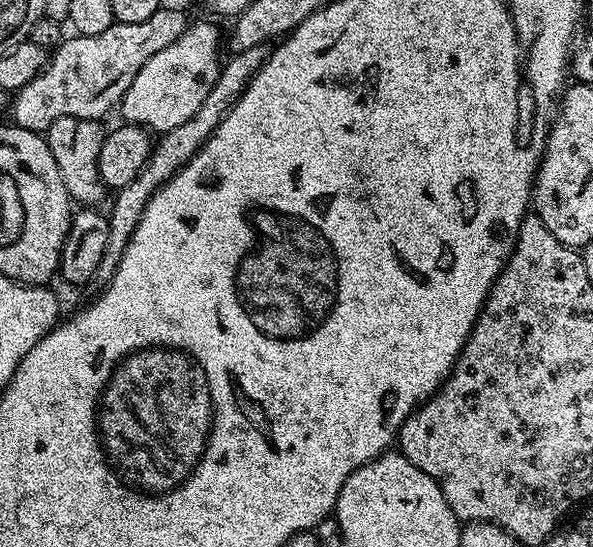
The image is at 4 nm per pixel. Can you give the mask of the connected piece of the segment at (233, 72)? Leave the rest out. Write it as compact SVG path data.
M254 45L240 53L232 52L230 56L231 58L228 61L226 58L222 62L219 78L213 83L209 95L205 95L201 107L197 107L197 111L193 111L193 116L185 119L185 123L181 123L181 127L173 127L173 131L162 134L152 144L151 154L147 156L145 167L141 167L141 171L137 171L137 176L129 183L125 183L125 187L121 187L114 194L115 202L112 203L111 209L109 208L107 218L109 243L105 247L105 255L101 259L93 278L94 284L99 284L99 287L106 287L113 279L113 275L121 263L121 255L125 255L125 247L131 241L133 231L137 227L151 196L165 183L169 183L169 179L173 179L175 172L186 161L193 159L193 155L197 155L199 148L214 135L221 119L235 106L237 99L243 94L255 72L263 66L263 62L267 60L269 53L263 45Z

